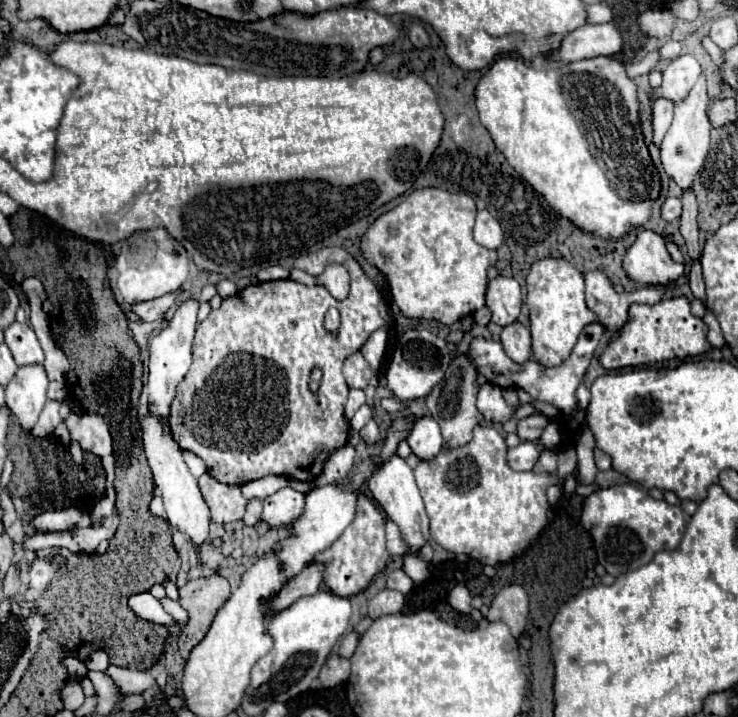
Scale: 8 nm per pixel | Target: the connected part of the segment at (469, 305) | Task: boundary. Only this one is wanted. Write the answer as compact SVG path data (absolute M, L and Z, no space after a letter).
M419 188L367 228L361 250L387 276L393 302L405 316L455 324L485 306L487 270L497 262L497 252L475 242L475 216L471 196Z

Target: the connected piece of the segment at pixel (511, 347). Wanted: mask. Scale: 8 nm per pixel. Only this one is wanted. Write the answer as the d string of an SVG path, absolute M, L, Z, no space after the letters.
M511 322L501 328L501 344L507 352L507 356L515 362L531 360L531 334L529 328L521 322Z

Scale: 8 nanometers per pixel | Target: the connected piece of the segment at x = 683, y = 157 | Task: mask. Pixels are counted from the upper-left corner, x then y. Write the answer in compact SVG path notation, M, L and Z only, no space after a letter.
M701 76L691 94L683 102L675 104L675 118L661 144L661 164L667 176L675 180L677 186L683 190L689 190L693 178L703 168L709 152L709 122L705 120L705 100L707 100L707 82L705 76Z

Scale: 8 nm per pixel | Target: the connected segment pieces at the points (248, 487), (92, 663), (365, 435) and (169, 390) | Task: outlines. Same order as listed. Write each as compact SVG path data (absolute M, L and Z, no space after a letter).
M265 476L265 478L259 478L259 480L251 480L247 484L241 486L241 494L245 498L259 498L263 500L265 496L277 492L279 488L283 488L287 484L285 476Z
M99 649L92 653L86 665L89 670L105 671L109 666L109 656L104 650Z
M375 420L367 422L361 430L359 430L359 436L361 440L367 444L367 446L373 446L373 444L381 444L383 442L383 436L381 436L381 430L379 430L379 424Z
M187 300L179 306L175 312L169 328L165 328L161 334L157 334L151 340L151 360L149 360L149 382L147 382L147 402L149 412L159 418L159 422L169 428L169 408L175 398L177 384L183 380L183 376L189 370L191 364L191 344L195 336L195 324L197 324L197 300Z

